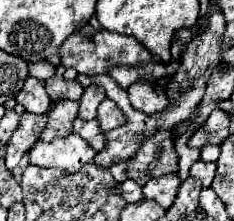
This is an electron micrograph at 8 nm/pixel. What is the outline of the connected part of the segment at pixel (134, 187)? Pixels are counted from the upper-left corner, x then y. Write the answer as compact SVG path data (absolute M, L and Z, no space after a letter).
M127 179L121 183L121 195L127 203L137 203L143 199L141 195L141 185L137 185L133 179Z

